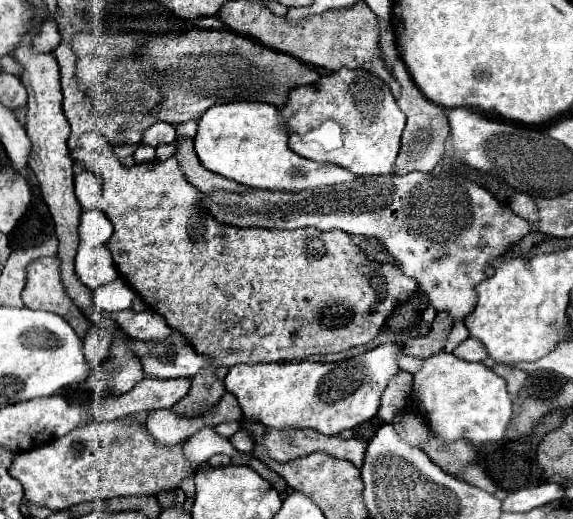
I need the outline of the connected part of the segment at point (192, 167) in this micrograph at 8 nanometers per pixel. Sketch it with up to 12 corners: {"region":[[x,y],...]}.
{"region":[[176,139],[176,161],[198,191],[250,191],[204,169],[192,139]]}

